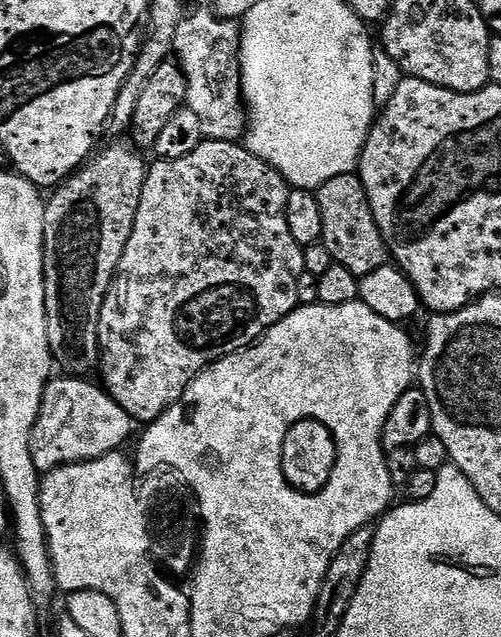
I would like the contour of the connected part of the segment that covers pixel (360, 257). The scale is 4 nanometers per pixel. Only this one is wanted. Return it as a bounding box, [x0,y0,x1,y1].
[316,172,388,277]

